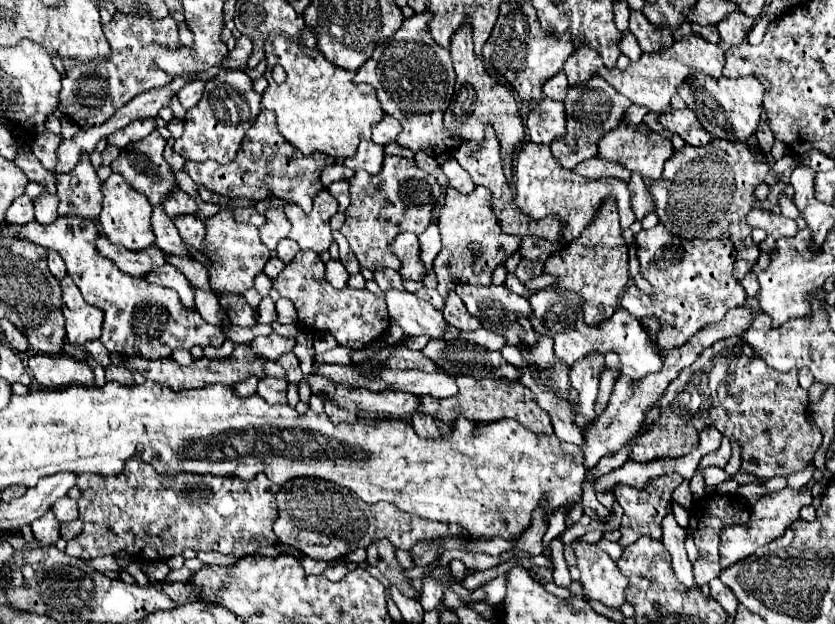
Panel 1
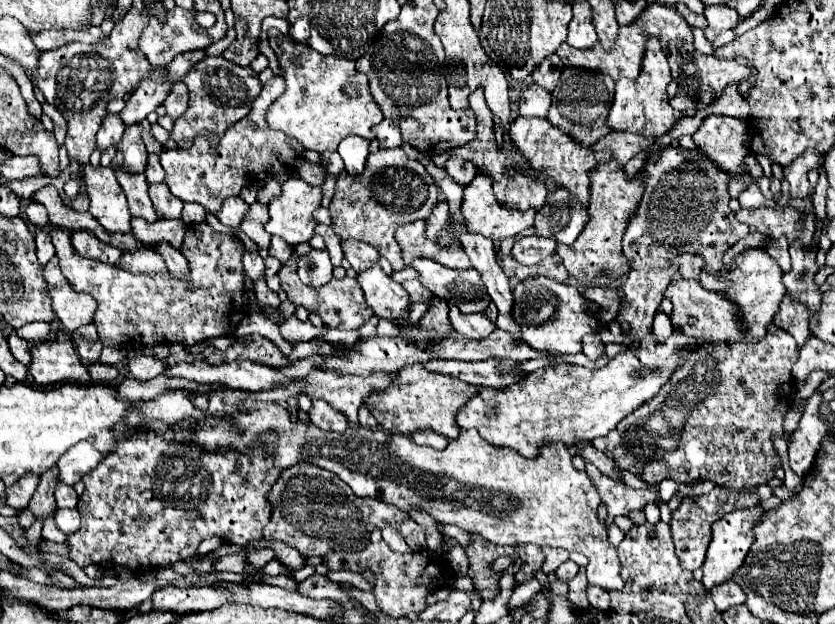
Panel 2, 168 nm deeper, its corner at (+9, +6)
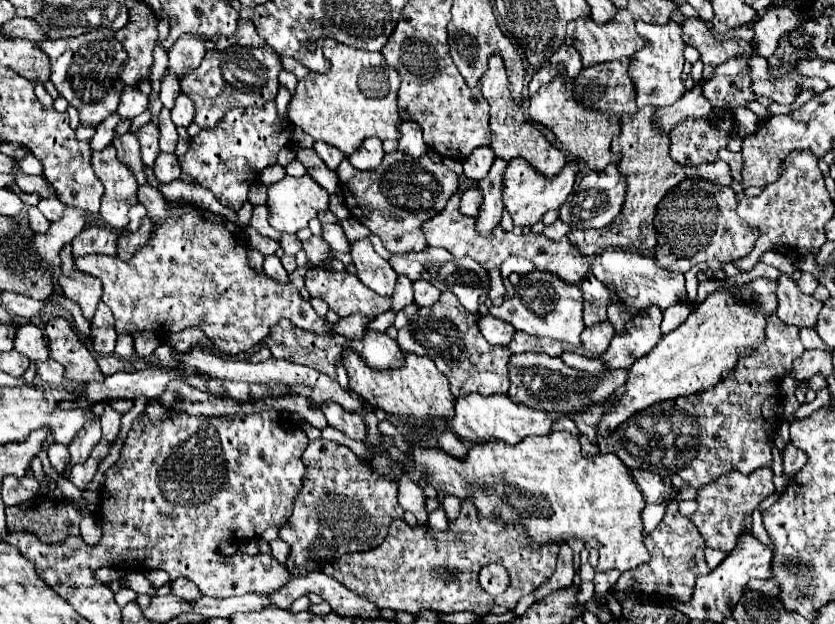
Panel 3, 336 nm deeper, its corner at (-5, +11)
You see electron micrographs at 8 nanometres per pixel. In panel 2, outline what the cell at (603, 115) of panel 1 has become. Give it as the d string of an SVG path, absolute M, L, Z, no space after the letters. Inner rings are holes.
M564 68L556 90L552 92L552 106L548 112L548 120L552 126L566 132L580 146L592 146L608 134L606 116L614 98L614 82L584 68Z

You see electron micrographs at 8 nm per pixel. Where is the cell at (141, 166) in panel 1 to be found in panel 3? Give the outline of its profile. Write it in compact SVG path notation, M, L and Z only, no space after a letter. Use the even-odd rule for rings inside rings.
M146 123L142 125L136 133L138 143L140 143L140 155L142 155L142 163L152 167L156 157L158 157L158 127L154 123Z

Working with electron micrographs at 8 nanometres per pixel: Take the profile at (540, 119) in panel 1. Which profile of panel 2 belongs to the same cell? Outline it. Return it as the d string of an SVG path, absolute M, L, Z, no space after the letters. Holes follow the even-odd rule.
M530 84L522 92L522 98L520 98L520 114L522 116L546 118L550 106L552 106L552 96L544 88L540 88L536 84Z

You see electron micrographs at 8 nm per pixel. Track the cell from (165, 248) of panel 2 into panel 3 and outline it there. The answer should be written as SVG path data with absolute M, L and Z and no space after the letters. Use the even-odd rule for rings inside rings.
M140 185L138 187L138 201L146 207L148 217L154 223L160 223L166 219L166 199L162 197L162 193L158 189L154 189L152 185Z

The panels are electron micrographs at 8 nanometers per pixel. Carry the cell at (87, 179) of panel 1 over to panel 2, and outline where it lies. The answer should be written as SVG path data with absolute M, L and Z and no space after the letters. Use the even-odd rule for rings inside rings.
M159 3L146 6L144 12L130 8L128 14L114 24L110 36L98 44L86 46L82 42L68 42L60 48L40 52L40 70L36 70L36 78L32 78L32 82L46 96L46 102L54 104L68 122L68 136L64 146L68 150L68 158L80 162L80 182L82 168L88 164L90 154L96 148L96 132L106 116L106 104L114 98L128 100L132 90L136 90L136 86L140 86L140 82L152 72L152 64L138 48L138 38L148 26L150 10L155 11L161 22L165 20L166 10Z

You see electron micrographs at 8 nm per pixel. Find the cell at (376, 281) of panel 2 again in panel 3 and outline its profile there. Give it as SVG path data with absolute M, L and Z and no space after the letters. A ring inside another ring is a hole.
M368 237L358 239L354 243L350 243L350 255L352 255L352 263L356 267L356 275L358 279L372 289L378 295L392 295L394 293L394 285L396 285L396 273L394 269L390 269L388 261L382 259Z

